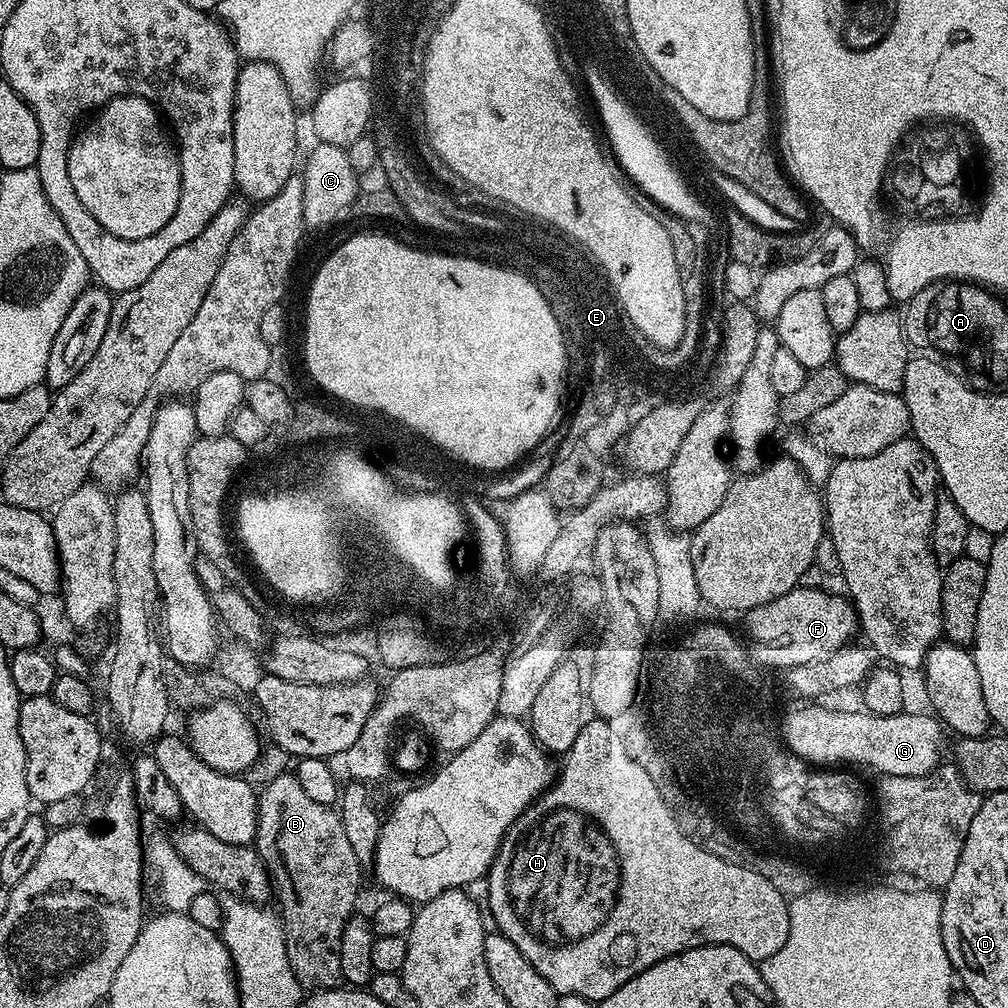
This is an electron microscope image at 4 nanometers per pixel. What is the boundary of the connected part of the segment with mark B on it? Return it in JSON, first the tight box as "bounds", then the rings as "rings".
{"bounds":[254,774,362,989],"rings":[[[285,774],[274,778],[274,782],[263,785],[258,792],[254,847],[272,879],[275,899],[280,899],[278,912],[284,925],[286,954],[301,989],[341,987],[344,975],[340,943],[345,926],[357,911],[356,899],[360,896],[362,865],[350,847],[350,838],[346,838],[346,826],[342,826],[339,811],[322,802],[313,802],[303,792],[296,775]]]}

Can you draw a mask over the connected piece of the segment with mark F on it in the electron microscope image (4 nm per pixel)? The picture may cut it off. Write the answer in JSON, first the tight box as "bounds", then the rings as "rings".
{"bounds":[742,587,858,670],"rings":[[[823,587],[791,588],[782,598],[774,598],[743,613],[742,620],[752,656],[765,669],[787,670],[806,666],[806,662],[818,662],[845,647],[858,632],[858,617],[851,599]]]}

